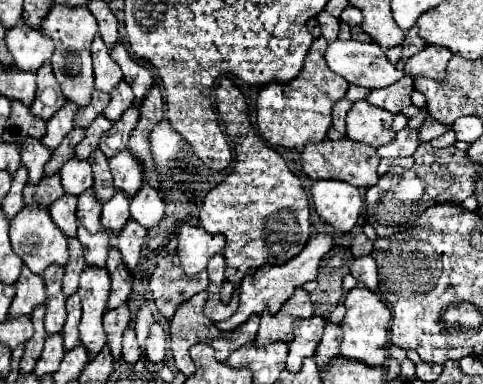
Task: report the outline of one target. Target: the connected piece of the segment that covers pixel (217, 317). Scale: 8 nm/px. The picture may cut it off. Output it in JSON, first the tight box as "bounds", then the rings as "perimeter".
{"bounds":[205,293,237,321],"perimeter":[[[237,293],[227,305],[219,297],[209,297],[205,303],[205,315],[211,321],[225,321],[235,313],[235,309],[237,309]]]}

